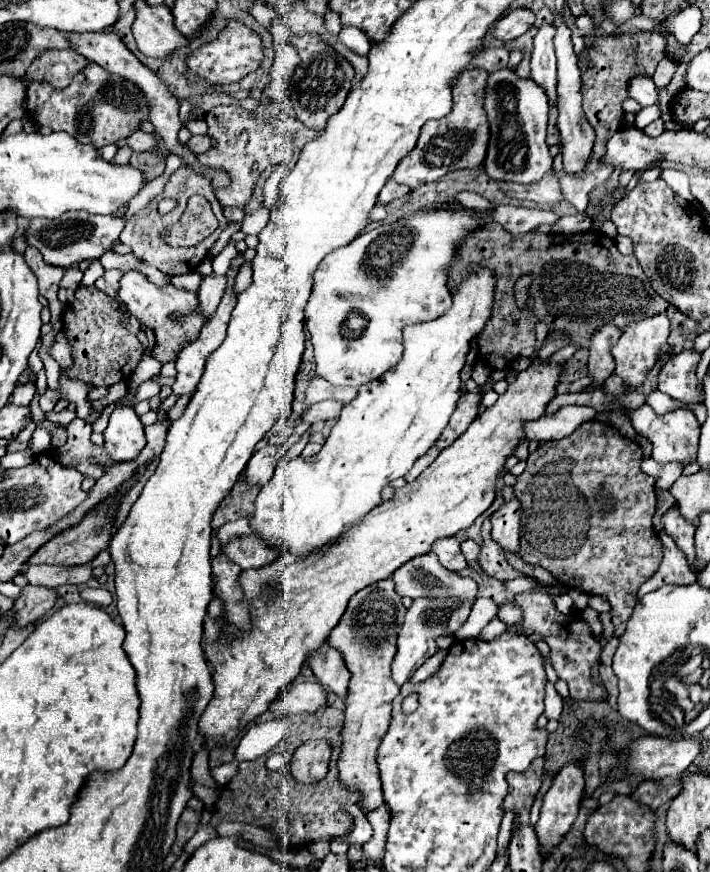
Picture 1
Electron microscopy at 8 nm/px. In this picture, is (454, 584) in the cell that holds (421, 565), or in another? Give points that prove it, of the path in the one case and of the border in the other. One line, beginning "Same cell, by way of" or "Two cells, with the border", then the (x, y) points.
Same cell, by way of (441, 575)

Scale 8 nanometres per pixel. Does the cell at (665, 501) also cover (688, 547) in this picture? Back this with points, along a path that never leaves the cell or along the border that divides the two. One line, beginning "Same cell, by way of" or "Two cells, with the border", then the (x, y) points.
Two cells, with the border (663, 531), (663, 524), (661, 523), (662, 516), (664, 515), (664, 512), (667, 512), (670, 508), (672, 508), (672, 506), (675, 506), (677, 503)

